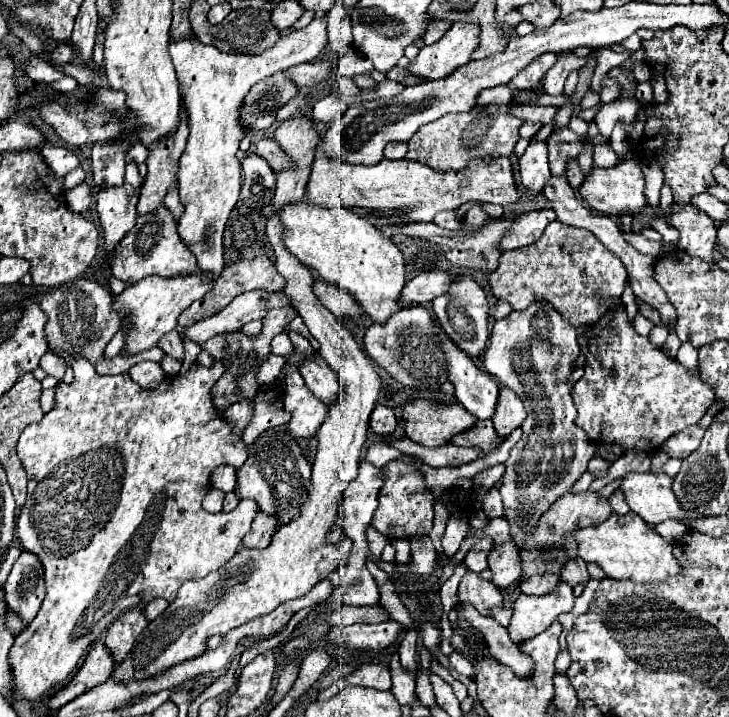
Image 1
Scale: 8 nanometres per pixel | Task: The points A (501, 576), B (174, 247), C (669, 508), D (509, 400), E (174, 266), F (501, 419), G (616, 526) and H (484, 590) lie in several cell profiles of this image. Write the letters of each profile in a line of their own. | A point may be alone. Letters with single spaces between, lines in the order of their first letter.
A
B E
C
D F
G
H

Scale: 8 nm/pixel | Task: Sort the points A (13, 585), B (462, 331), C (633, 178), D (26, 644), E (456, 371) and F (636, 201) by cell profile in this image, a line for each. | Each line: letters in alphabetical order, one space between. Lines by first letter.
A
B
C F
D
E

